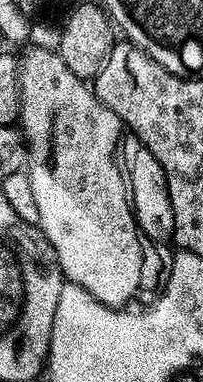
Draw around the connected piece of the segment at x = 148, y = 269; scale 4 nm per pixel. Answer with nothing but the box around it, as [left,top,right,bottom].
[18,47,174,308]

